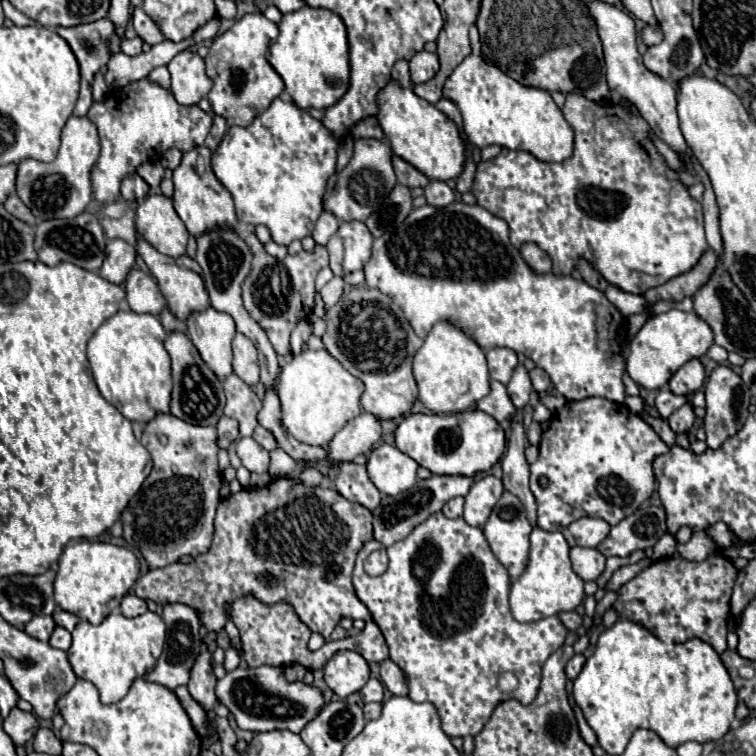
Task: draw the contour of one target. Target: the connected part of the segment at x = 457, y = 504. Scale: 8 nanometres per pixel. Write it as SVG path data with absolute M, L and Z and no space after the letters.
M458 496L458 498L452 498L452 500L448 500L446 504L444 504L444 508L442 508L442 514L446 516L446 518L460 518L462 516L462 506L464 506L464 500Z

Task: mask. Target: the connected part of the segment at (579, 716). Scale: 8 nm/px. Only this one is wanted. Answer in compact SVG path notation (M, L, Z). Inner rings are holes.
M573 706L574 714L578 723L580 734L584 741L590 746L597 745L597 737L594 731L588 725L581 709L578 706Z

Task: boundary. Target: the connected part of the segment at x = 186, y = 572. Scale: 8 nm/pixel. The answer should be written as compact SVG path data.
M294 476L276 478L264 488L248 488L224 498L218 504L214 524L214 542L206 554L198 556L192 564L174 562L166 568L150 570L136 582L134 594L144 600L154 600L160 606L164 606L166 602L190 604L210 632L220 632L224 628L224 604L248 594L256 596L260 602L266 604L288 600L294 606L296 614L302 618L302 622L312 632L322 634L326 640L330 638L342 616L352 620L362 618L364 622L372 620L368 608L358 600L352 586L356 554L364 544L364 536L370 536L372 540L372 512L368 508L344 500L344 496L340 496L332 488L306 488Z

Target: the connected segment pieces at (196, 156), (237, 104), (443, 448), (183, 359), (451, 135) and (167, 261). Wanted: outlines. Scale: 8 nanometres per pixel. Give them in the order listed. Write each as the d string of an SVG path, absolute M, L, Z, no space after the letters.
M194 148L192 152L186 152L182 158L182 164L174 170L174 178L172 178L174 180L174 198L172 198L174 210L192 236L200 236L216 228L236 230L238 226L232 194L214 176L210 168L210 156L212 152L206 148Z
M246 14L240 18L230 30L220 34L212 46L206 60L206 74L212 78L214 86L208 92L208 102L212 112L222 116L228 126L248 126L252 124L254 116L238 116L240 108L252 110L254 114L264 112L274 98L280 96L284 90L284 82L280 74L270 66L266 60L270 38L278 36L278 26L270 22L264 14Z
M466 410L460 414L410 414L398 424L394 438L396 438L396 448L400 452L408 454L412 460L416 460L420 466L428 468L430 472L448 474L448 476L454 476L454 474L476 476L478 472L488 472L506 450L504 430L492 416L488 416L486 412L480 412L480 410Z
M170 332L164 340L164 348L170 354L172 360L172 378L174 378L174 390L172 390L172 406L170 412L188 422L198 426L216 426L222 410L224 410L224 390L218 376L204 364L200 352L192 344L192 340L184 332Z
M390 80L376 100L380 104L378 120L396 156L410 162L430 180L452 180L464 170L464 160L468 154L466 142L460 138L458 126L442 114L434 104L418 98L412 90L400 88L396 80Z
M138 240L138 254L144 258L146 266L150 268L152 276L156 278L160 290L164 292L166 300L168 300L168 310L176 312L176 316L180 316L182 320L188 318L188 312L200 310L200 308L208 308L210 300L208 300L208 292L204 286L204 280L200 276L200 266L196 264L194 258L190 258L188 254L180 256L180 258L170 258L160 254L156 248L152 248L146 240Z

